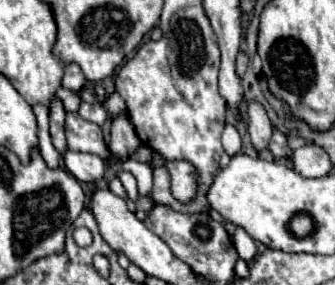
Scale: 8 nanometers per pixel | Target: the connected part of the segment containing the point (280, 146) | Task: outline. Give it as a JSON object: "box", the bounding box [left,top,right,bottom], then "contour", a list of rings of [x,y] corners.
{"box":[268,130,292,158],"contour":[[[274,130],[274,136],[270,138],[270,144],[268,144],[268,150],[276,156],[276,158],[282,158],[282,156],[290,156],[292,150],[288,148],[286,144],[286,136],[278,130]]]}

